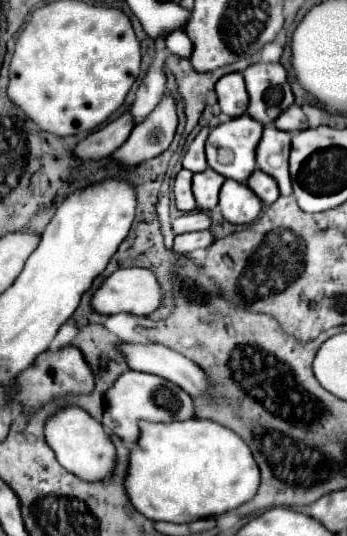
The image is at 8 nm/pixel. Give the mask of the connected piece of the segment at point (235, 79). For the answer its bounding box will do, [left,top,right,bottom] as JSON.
[216,72,248,118]

